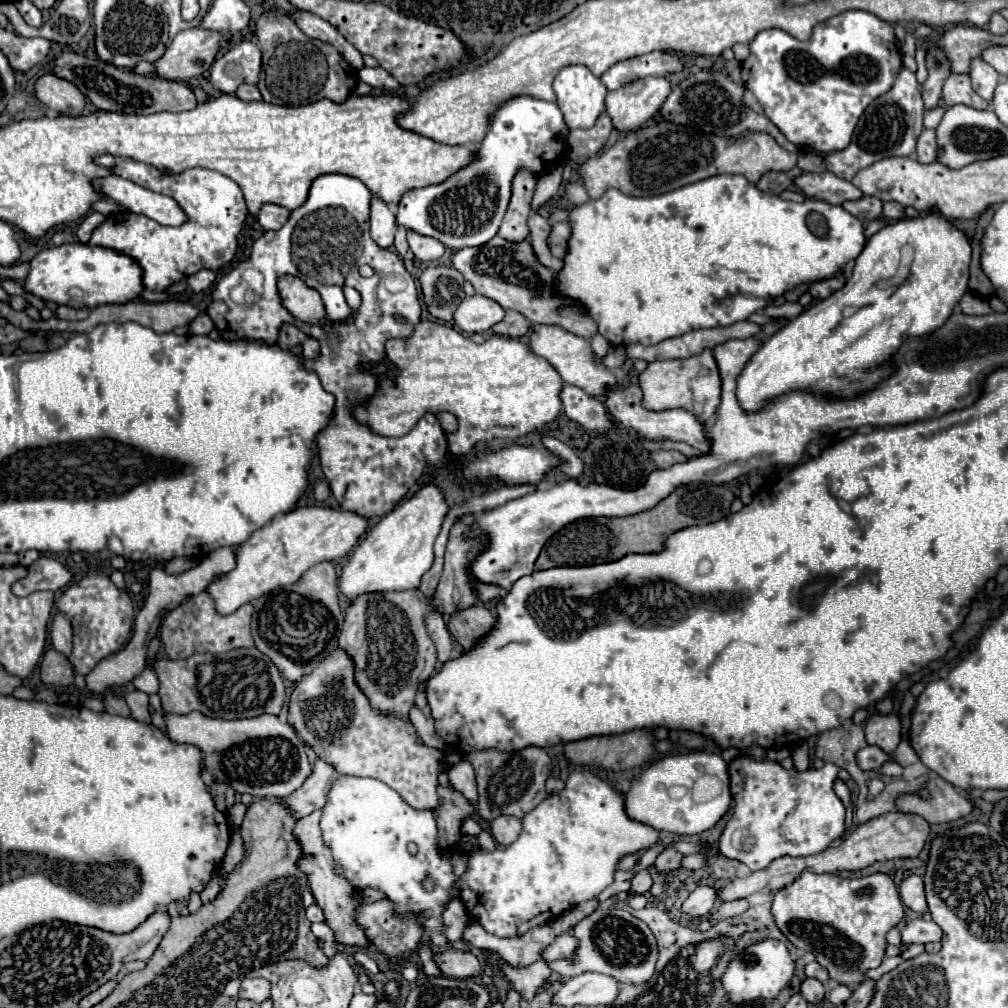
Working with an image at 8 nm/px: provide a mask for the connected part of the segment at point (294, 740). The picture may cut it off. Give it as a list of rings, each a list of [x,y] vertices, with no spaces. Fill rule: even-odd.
[[[200,712],[186,716],[164,714],[168,724],[168,736],[180,744],[194,744],[204,754],[206,782],[222,780],[230,784],[238,794],[252,794],[260,798],[276,796],[284,798],[296,792],[300,784],[312,774],[312,764],[302,748],[292,726],[282,716],[254,716],[240,720],[206,718]]]

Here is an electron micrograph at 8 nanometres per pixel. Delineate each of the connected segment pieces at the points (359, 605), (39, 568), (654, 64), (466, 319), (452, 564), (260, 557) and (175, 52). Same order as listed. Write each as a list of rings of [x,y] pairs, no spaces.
[[[420,590],[368,592],[368,596],[356,596],[346,606],[346,622],[338,646],[354,662],[356,686],[368,696],[372,708],[384,716],[408,720],[418,686],[438,666],[436,646],[424,626],[426,612],[428,602]]]
[[[40,556],[34,564],[28,566],[28,576],[18,580],[12,586],[12,592],[16,596],[28,596],[38,590],[60,590],[72,580],[72,572],[60,564],[54,558],[44,558]]]
[[[650,52],[636,58],[622,60],[608,68],[600,80],[606,84],[608,90],[618,90],[632,80],[642,80],[644,76],[674,76],[682,70],[682,56],[678,52]]]
[[[472,296],[464,298],[454,314],[454,322],[460,326],[462,332],[486,332],[500,320],[504,320],[504,308],[486,296]]]
[[[460,518],[456,520],[456,524],[450,530],[450,540],[446,546],[446,556],[444,556],[444,572],[436,590],[436,606],[440,612],[444,612],[446,616],[454,614],[460,608],[468,608],[476,602],[488,602],[494,598],[500,598],[502,588],[496,588],[496,584],[476,584],[476,580],[472,580],[472,576],[468,576],[468,564],[472,564],[472,560],[476,560],[476,556],[480,556],[480,552],[484,552],[484,536],[476,536],[476,540],[464,540],[464,532],[468,532],[468,528],[476,528],[474,518]]]
[[[304,506],[294,508],[284,516],[276,516],[270,524],[256,530],[252,538],[238,546],[236,568],[208,586],[216,610],[220,614],[230,614],[242,604],[252,602],[274,588],[294,584],[308,568],[312,568],[312,564],[346,556],[366,530],[368,520],[364,520],[364,516],[330,506]]]
[[[202,28],[184,30],[170,42],[164,56],[160,56],[160,60],[154,62],[152,76],[188,82],[190,78],[206,72],[212,66],[218,50],[228,42],[230,38],[218,32]]]

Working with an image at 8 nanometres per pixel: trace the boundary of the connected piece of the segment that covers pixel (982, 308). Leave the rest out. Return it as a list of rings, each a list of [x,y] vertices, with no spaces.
[[[970,290],[962,296],[960,308],[962,308],[964,314],[990,314],[990,312],[992,312],[988,300],[986,300],[986,298],[980,298],[980,296],[976,296],[976,294],[972,294]]]

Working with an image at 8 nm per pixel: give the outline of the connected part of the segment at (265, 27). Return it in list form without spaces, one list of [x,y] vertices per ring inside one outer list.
[[[262,14],[256,22],[256,40],[264,58],[270,58],[278,44],[310,38],[290,20],[288,14]]]

